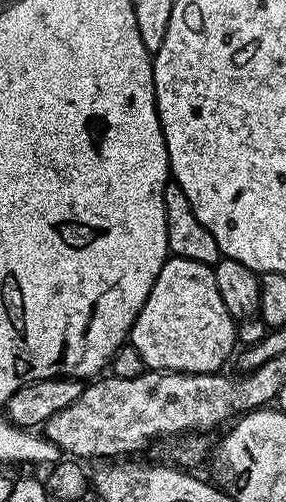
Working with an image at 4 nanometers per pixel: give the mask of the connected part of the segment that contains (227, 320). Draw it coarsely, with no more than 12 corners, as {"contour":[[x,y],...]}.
{"contour":[[166,260],[131,342],[146,369],[221,372],[237,344],[213,268]]}

